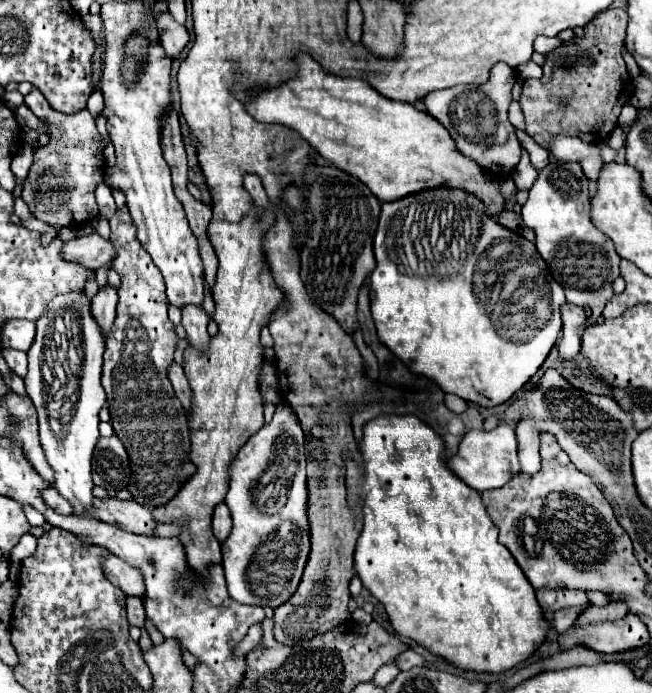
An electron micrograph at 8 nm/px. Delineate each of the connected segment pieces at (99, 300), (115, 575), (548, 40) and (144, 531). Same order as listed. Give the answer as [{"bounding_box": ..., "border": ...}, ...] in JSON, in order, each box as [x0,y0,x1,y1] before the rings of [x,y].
[{"bounding_box":[92,285,118,335],"border":[[[112,285],[100,287],[98,293],[92,299],[92,313],[94,313],[96,321],[98,321],[98,325],[102,327],[104,335],[108,335],[108,331],[110,331],[110,327],[114,323],[116,303],[118,303],[118,297],[116,297],[116,289]]]},{"bounding_box":[102,555,144,595],"border":[[[108,555],[102,561],[104,575],[110,583],[120,587],[126,595],[144,595],[144,579],[140,577],[140,571],[134,565],[128,565],[126,561],[120,561],[116,555]]]},{"bounding_box":[534,37,562,53],"border":[[[538,37],[536,41],[534,41],[534,49],[538,51],[538,53],[550,53],[552,49],[556,49],[556,47],[560,47],[562,45],[562,41],[558,39],[558,37]]]},{"bounding_box":[92,497,156,535],"border":[[[94,497],[92,501],[96,501],[96,519],[104,523],[116,525],[136,535],[152,535],[156,527],[152,511],[138,505],[134,499],[120,501],[116,497],[106,497],[106,499]]]}]

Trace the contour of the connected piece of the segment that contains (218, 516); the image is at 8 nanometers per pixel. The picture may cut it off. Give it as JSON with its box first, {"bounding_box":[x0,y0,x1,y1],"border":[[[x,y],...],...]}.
{"bounding_box":[212,503,232,541],"border":[[[220,503],[220,505],[214,509],[214,521],[212,521],[212,529],[214,529],[216,539],[218,539],[218,541],[224,541],[224,539],[230,535],[230,527],[232,527],[230,511],[228,511],[226,503]]]}

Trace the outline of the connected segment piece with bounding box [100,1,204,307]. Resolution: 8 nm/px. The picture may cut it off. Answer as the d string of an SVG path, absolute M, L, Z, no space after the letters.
M110 1L102 5L100 17L106 31L106 63L102 71L102 95L104 111L108 117L108 133L116 149L116 165L106 169L106 185L122 189L126 195L126 205L138 227L138 241L150 253L154 265L160 269L166 281L166 295L170 305L202 305L204 285L202 285L202 261L196 245L196 237L188 227L184 209L172 191L170 169L162 157L160 149L160 117L172 103L170 93L170 65L172 59L156 43L148 47L148 63L144 65L138 83L128 87L122 79L124 67L124 45L128 35L142 29L148 17L146 7L140 1Z

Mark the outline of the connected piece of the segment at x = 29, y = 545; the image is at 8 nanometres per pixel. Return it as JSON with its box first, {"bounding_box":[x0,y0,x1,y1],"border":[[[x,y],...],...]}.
{"bounding_box":[10,533,36,565],"border":[[[26,533],[26,535],[18,541],[18,545],[12,549],[10,561],[18,565],[18,563],[22,563],[22,559],[30,557],[34,551],[36,551],[36,537],[32,537],[30,533]]]}

